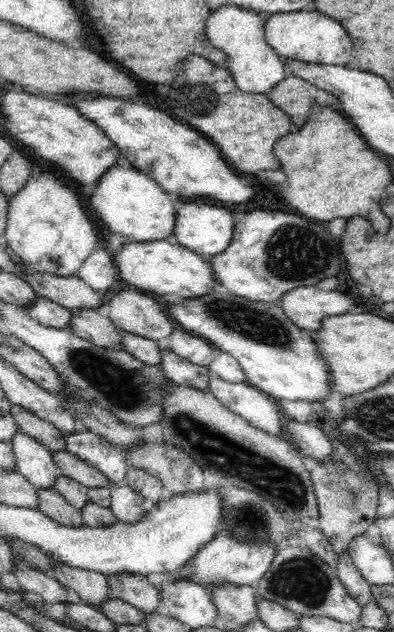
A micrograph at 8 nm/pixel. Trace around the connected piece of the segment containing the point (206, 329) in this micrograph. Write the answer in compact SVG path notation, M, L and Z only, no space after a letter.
M223 285L216 286L212 294L200 298L188 298L182 304L164 304L166 313L175 325L196 337L208 340L219 352L224 352L239 362L244 371L246 383L268 393L275 400L307 400L312 403L328 396L333 390L329 382L329 370L322 355L318 353L316 342L312 340L314 331L298 328L284 315L278 304L250 301L230 293Z

